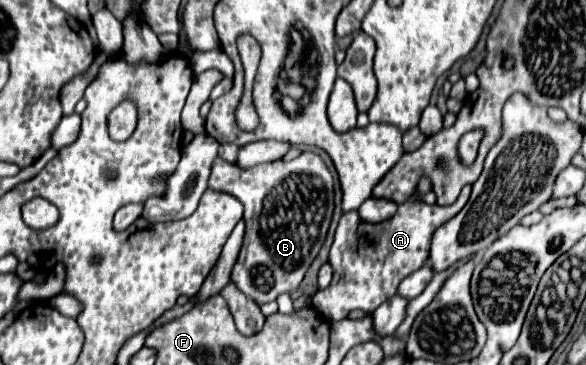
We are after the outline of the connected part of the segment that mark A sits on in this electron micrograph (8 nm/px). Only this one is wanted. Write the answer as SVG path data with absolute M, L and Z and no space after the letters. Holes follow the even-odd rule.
M464 186L458 200L452 206L426 206L416 202L416 194L398 206L398 212L380 224L364 222L358 212L346 212L340 218L340 224L336 228L334 244L330 248L330 264L334 270L334 278L328 288L318 290L312 296L312 306L330 322L338 322L348 316L350 310L362 308L364 312L374 312L382 302L386 302L390 296L396 294L398 284L412 274L416 268L422 268L430 254L430 240L432 234L448 222L452 216L456 216L462 206L470 198L470 186ZM352 242L360 242L364 246L350 246ZM374 242L374 250L366 244Z

